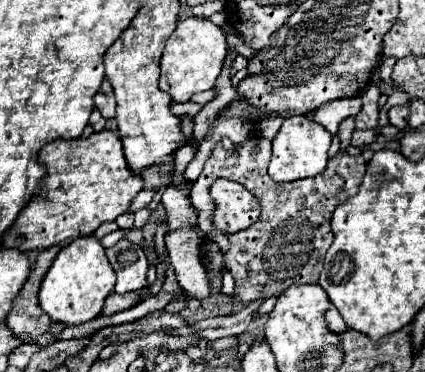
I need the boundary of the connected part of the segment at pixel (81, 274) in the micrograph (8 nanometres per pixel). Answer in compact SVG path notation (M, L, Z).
M85 236L77 238L69 246L65 246L59 252L59 258L55 258L51 270L47 272L41 290L39 290L39 304L43 312L51 316L53 322L77 326L83 322L89 322L97 318L103 310L105 298L111 294L115 286L115 272L105 256L103 246L97 238Z

